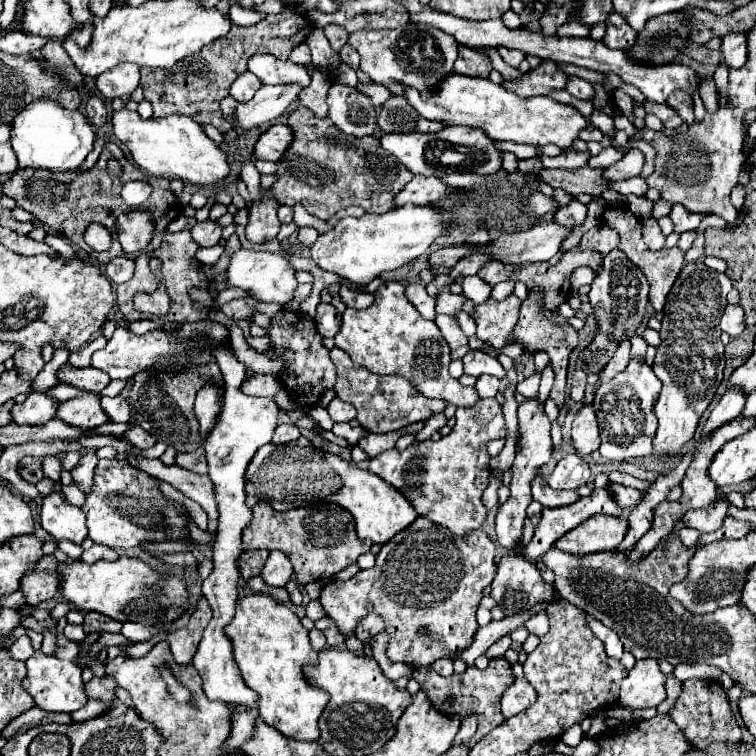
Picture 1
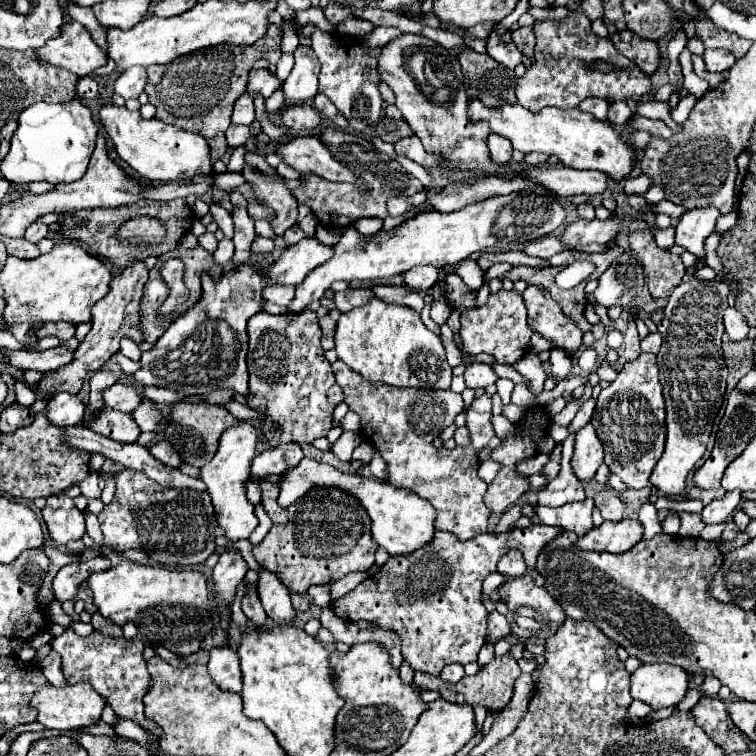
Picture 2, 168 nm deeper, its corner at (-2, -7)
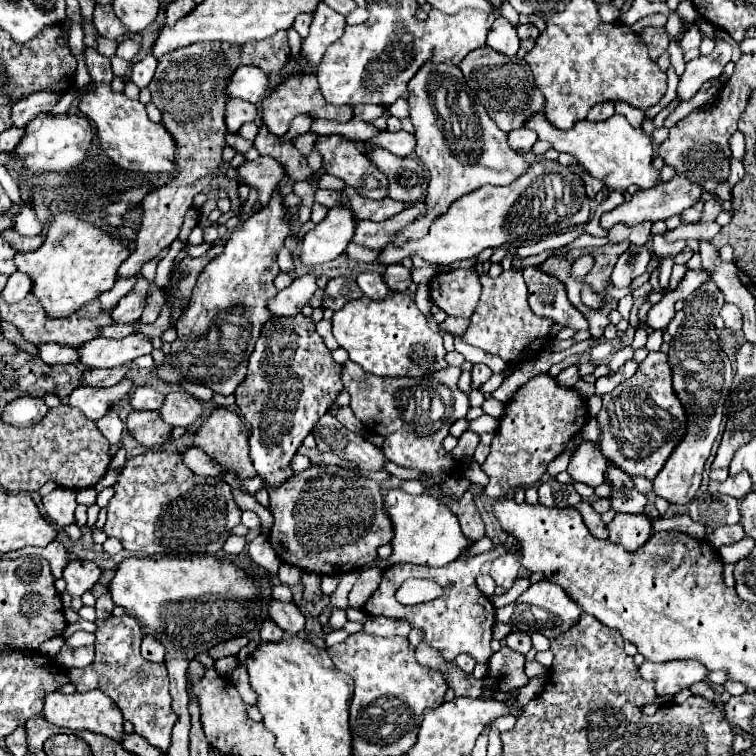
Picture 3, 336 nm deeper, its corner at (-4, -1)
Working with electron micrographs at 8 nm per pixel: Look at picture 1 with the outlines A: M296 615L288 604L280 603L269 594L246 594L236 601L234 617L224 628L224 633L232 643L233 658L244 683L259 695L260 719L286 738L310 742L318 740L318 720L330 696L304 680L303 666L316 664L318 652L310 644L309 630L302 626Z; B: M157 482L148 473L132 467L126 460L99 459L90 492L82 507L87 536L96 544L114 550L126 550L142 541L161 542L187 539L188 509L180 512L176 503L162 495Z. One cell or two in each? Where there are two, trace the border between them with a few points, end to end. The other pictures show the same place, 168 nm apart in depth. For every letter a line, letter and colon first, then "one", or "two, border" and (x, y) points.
A: one
B: one

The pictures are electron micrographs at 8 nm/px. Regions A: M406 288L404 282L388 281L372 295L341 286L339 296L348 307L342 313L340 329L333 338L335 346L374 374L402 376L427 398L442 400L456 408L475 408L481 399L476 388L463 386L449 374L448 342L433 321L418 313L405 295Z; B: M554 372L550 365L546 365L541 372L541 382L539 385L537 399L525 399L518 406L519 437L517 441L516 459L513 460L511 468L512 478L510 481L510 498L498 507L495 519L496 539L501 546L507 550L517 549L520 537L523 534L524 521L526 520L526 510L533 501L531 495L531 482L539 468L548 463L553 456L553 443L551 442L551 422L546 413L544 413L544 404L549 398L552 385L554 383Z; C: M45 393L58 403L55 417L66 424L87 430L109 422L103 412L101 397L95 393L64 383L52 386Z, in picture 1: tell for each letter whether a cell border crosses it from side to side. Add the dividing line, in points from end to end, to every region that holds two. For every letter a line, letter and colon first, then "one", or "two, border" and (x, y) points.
A: two, border (373, 295), (372, 303), (365, 308), (356, 309), (348, 307)
B: one
C: two, border (88, 392), (73, 397), (58, 403)

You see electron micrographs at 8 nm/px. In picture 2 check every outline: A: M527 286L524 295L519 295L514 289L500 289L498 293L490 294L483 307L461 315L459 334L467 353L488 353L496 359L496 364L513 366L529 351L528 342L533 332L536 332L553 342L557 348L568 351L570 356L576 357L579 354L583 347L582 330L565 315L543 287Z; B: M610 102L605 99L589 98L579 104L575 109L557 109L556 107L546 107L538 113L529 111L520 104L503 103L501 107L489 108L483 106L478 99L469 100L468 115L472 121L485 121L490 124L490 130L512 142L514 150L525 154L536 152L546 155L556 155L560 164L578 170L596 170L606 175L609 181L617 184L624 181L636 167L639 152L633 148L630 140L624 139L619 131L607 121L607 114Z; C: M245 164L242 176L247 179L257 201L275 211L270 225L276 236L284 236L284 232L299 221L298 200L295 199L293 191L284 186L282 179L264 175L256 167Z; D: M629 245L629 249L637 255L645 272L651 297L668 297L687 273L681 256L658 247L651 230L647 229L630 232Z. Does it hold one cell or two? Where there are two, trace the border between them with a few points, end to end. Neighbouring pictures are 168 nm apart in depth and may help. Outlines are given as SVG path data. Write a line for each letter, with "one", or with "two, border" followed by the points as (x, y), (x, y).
A: two, border (523, 295), (526, 307), (526, 321), (532, 332)
B: two, border (579, 107), (581, 110), (590, 112), (596, 118), (606, 120)
C: one
D: one

